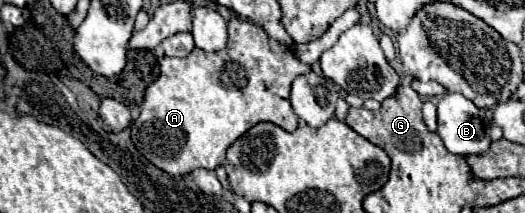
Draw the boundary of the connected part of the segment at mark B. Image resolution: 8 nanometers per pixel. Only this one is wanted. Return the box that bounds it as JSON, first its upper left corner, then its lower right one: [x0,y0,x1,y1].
[437,94,491,156]

